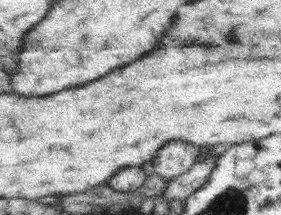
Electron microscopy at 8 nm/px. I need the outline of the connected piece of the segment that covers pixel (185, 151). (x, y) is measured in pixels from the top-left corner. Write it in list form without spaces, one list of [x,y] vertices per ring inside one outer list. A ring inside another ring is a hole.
[[[174,140],[158,149],[151,160],[154,172],[172,180],[188,172],[200,158],[200,150],[194,144]]]

